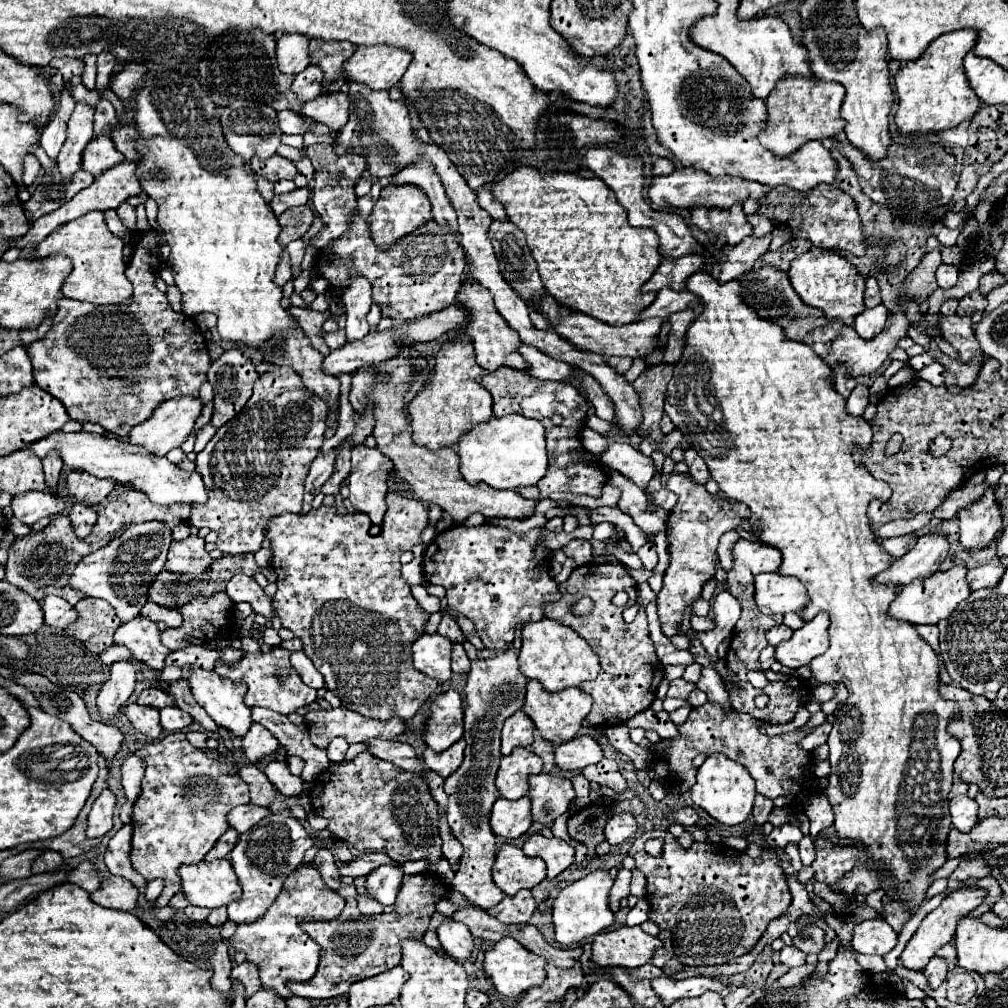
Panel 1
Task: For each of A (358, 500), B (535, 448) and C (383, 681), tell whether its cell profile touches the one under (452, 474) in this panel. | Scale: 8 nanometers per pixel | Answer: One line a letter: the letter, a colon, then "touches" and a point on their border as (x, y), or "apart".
A: touches (391, 461)
B: touches (479, 482)
C: touches (406, 496)

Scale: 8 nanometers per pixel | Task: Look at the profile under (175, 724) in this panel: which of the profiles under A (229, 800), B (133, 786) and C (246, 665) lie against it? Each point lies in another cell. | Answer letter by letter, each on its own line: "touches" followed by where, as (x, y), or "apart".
A: touches (172, 732)
B: apart
C: apart

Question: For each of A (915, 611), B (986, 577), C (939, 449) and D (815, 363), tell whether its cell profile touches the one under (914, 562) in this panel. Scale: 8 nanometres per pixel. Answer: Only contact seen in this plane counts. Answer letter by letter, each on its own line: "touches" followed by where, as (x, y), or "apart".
A: touches (920, 578)
B: apart
C: apart
D: touches (883, 582)

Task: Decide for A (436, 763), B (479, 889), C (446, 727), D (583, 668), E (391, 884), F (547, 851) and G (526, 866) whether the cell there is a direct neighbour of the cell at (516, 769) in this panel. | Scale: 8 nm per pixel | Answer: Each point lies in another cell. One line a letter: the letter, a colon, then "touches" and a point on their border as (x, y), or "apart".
A: apart
B: touches (495, 777)
C: apart
D: apart
E: apart
F: apart
G: apart

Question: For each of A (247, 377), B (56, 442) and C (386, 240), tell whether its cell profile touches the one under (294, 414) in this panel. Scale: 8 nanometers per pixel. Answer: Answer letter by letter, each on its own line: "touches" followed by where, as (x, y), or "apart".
A: touches (243, 406)
B: touches (204, 486)
C: apart

